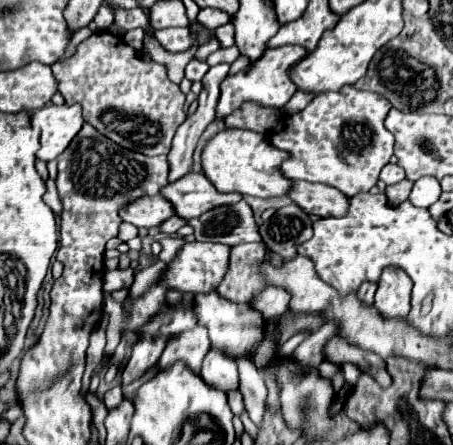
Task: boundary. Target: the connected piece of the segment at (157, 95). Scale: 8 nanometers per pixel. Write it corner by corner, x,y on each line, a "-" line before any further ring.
102,30
80,42
70,58
54,62
52,72
64,100
68,104
82,104
84,120
100,134
124,148
148,156
170,152
174,132
186,114
184,94
178,84
168,80
164,64
142,60
122,36

